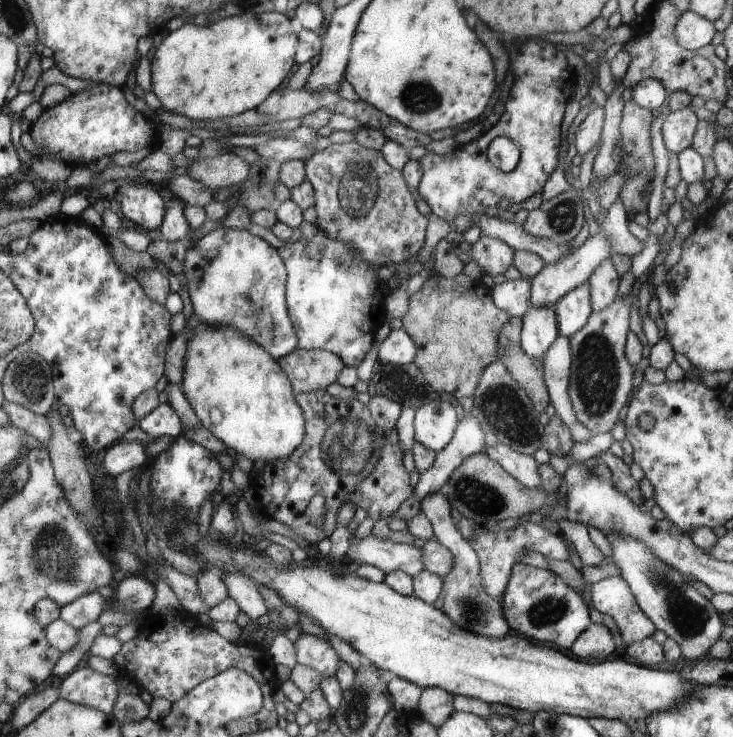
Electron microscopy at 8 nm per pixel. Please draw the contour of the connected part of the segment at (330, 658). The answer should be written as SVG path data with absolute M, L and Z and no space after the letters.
M301 631L294 648L298 663L314 668L323 678L336 676L341 659L329 641Z

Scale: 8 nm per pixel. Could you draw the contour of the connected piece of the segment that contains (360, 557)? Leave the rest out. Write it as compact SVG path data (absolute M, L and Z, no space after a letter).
M371 533L356 544L352 542L347 550L348 556L352 558L351 566L353 563L358 565L370 564L370 566L376 566L376 568L383 570L386 575L393 571L404 571L408 576L414 578L425 570L425 563L422 562L422 548L415 544L395 543L392 540L386 540L386 538L376 538Z

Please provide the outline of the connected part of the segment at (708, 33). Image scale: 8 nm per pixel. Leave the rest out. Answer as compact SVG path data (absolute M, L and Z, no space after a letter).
M692 11L684 12L674 26L678 44L681 44L686 50L698 50L710 44L716 31L714 22Z

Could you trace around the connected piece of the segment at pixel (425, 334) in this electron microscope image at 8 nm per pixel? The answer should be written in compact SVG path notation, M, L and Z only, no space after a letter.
M435 273L415 296L409 296L408 313L401 318L402 328L416 343L417 356L413 363L424 375L424 382L437 393L446 392L448 396L458 400L465 415L473 411L474 392L482 378L482 372L486 370L486 366L499 359L500 332L512 317L497 306L493 294L494 290L487 289L486 282L479 278L470 278L470 274L462 273L454 278L446 278L446 274Z

